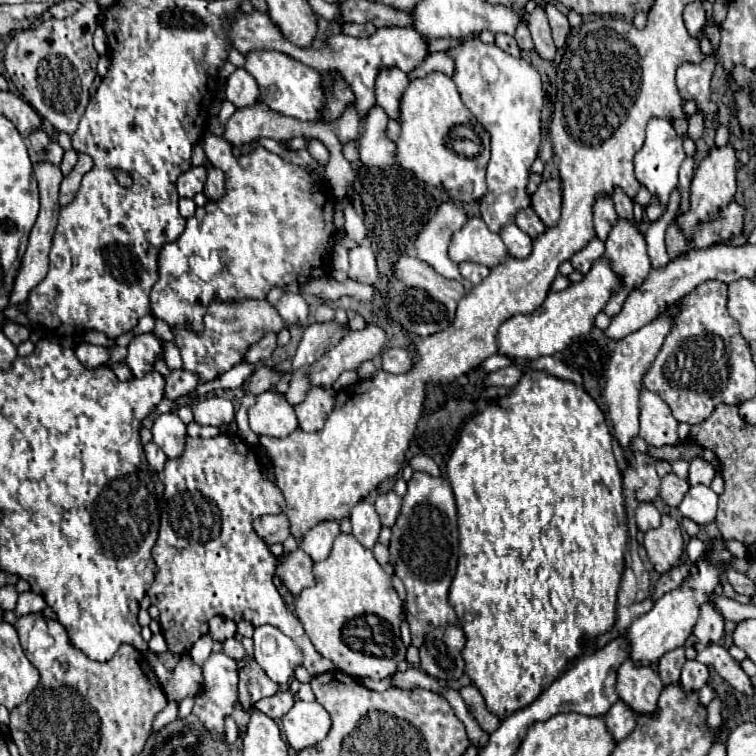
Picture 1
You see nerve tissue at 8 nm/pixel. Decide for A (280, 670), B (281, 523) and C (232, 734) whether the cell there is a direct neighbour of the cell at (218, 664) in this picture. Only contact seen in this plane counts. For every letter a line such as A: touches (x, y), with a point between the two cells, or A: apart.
A: apart
B: apart
C: touches (224, 724)

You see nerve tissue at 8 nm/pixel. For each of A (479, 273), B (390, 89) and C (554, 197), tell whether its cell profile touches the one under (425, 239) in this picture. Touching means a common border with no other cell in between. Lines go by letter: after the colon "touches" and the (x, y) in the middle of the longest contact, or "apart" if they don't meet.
A: touches (460, 272)
B: apart
C: apart

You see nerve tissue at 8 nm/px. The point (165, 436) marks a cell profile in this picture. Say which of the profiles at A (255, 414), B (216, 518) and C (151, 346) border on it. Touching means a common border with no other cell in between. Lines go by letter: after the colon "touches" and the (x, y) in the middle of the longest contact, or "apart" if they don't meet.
A: apart
B: touches (182, 452)
C: apart

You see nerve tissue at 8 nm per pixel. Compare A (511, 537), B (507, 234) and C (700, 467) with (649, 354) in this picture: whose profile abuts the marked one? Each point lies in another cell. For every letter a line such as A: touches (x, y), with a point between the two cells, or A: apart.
A: touches (610, 428)
B: apart
C: apart

